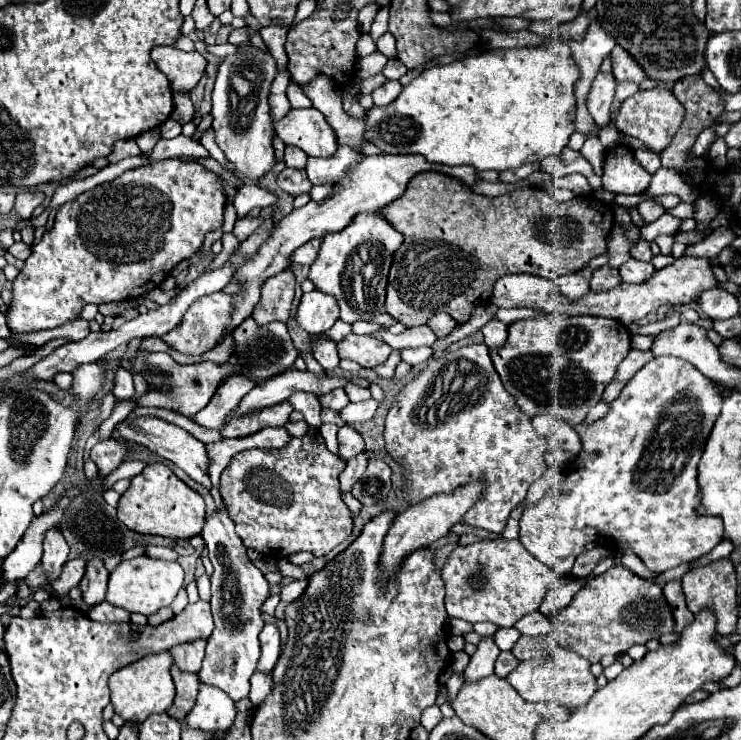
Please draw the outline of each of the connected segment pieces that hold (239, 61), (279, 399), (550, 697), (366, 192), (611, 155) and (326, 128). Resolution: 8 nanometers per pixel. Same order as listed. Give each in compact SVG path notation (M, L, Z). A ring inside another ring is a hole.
M251 43L241 47L243 53L231 55L221 63L215 79L213 109L211 109L213 131L215 131L215 143L225 153L227 161L239 173L243 173L247 179L259 185L259 181L275 167L275 153L271 145L273 129L271 129L267 95L277 71L271 53L263 53L255 49Z
M285 371L279 373L275 377L269 377L267 381L259 383L257 387L253 387L253 391L249 391L241 403L231 409L227 413L227 417L223 419L225 423L237 419L237 417L245 417L253 411L261 411L267 407L273 407L277 403L283 403L293 391L309 391L309 393L329 393L337 387L345 387L347 379L335 379L335 377L315 377L309 371Z
M557 647L551 655L539 657L539 659L527 659L521 661L509 675L507 681L517 689L517 693L525 701L555 701L559 705L565 705L569 709L577 709L585 705L591 695L595 693L595 677L589 671L589 661L577 655L577 651L569 647Z
M371 155L361 161L361 167L357 167L357 171L353 171L353 175L349 179L345 179L345 183L339 183L337 187L333 187L333 193L325 201L321 201L321 203L309 201L305 207L293 209L281 223L277 223L277 227L273 229L273 235L269 235L269 243L265 243L265 247L261 247L261 251L257 251L257 255L253 255L253 263L245 263L245 267L241 267L241 275L237 275L237 281L243 285L243 293L233 295L235 313L233 313L233 323L229 325L229 331L235 329L245 317L251 315L253 307L259 301L259 289L265 283L265 279L283 271L291 263L291 253L297 247L301 247L303 243L307 243L313 237L323 237L325 231L341 231L361 211L377 211L377 209L393 203L393 199L399 199L405 193L409 181L417 173L423 173L429 169L457 177L457 179L465 181L467 185L475 185L479 181L475 167L429 163L421 155Z
M615 145L613 151L607 151L605 163L603 163L603 189L613 191L613 193L641 193L647 189L651 175L639 165L639 161L635 159L633 151L627 145Z
M291 109L277 125L277 135L285 145L303 149L309 157L333 157L339 143L333 127L317 109Z

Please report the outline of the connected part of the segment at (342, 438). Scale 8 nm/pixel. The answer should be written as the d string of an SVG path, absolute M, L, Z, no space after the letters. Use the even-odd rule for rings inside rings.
M347 425L339 429L337 439L339 439L339 457L345 459L345 461L353 459L355 455L359 455L365 449L365 443L363 443L361 435Z

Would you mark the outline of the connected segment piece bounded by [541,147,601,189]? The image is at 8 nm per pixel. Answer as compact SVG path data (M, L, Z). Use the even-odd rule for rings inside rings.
M565 147L561 153L557 155L549 155L541 161L541 171L551 173L553 177L563 177L569 173L583 173L589 179L589 185L593 189L601 187L601 179L593 173L591 163L581 155L581 151L575 151L571 147Z

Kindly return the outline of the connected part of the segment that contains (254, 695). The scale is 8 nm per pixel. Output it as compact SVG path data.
M255 671L250 679L250 692L249 699L252 704L257 707L264 699L271 693L271 687L273 686L271 671L260 672Z

